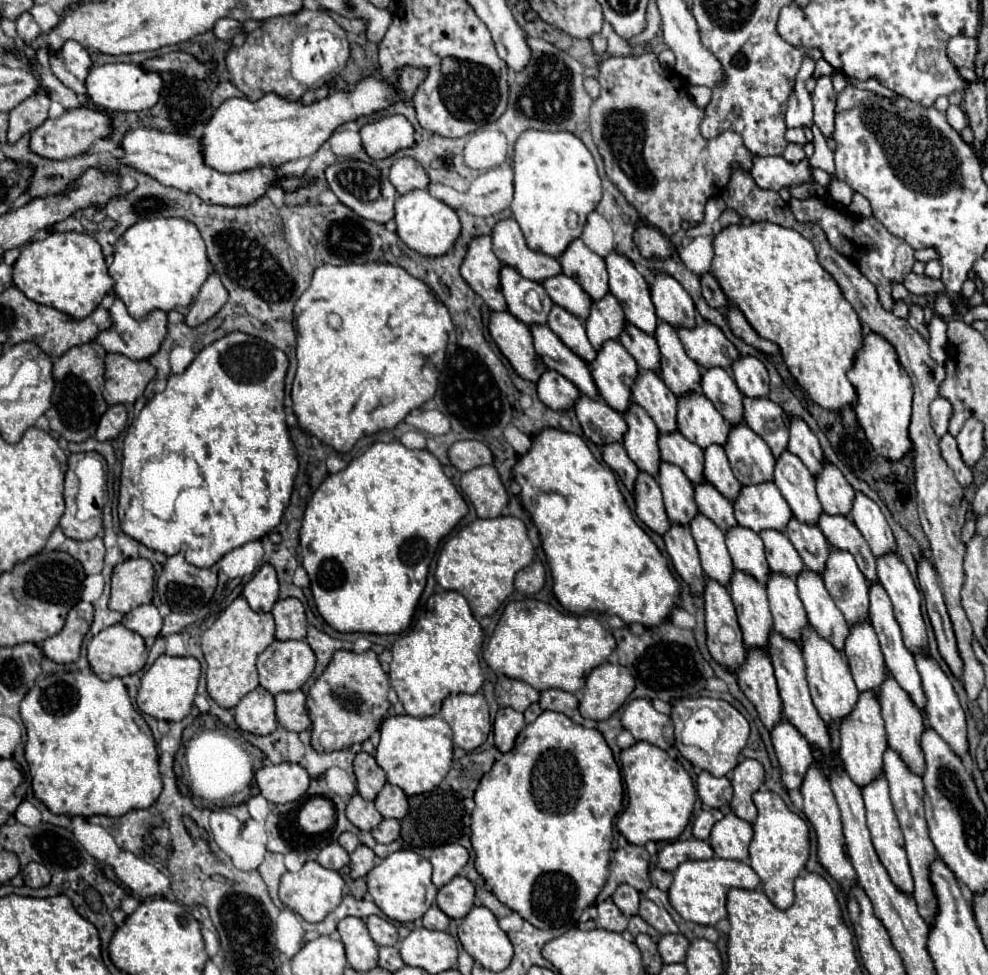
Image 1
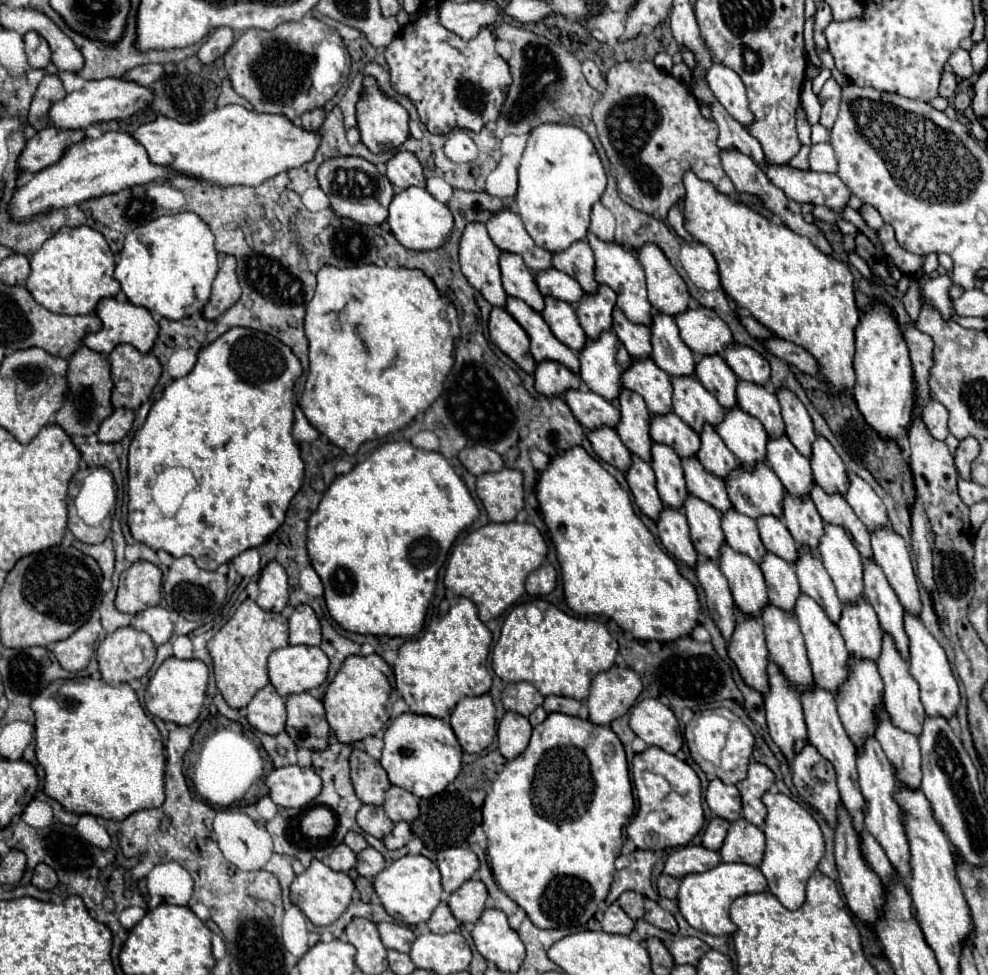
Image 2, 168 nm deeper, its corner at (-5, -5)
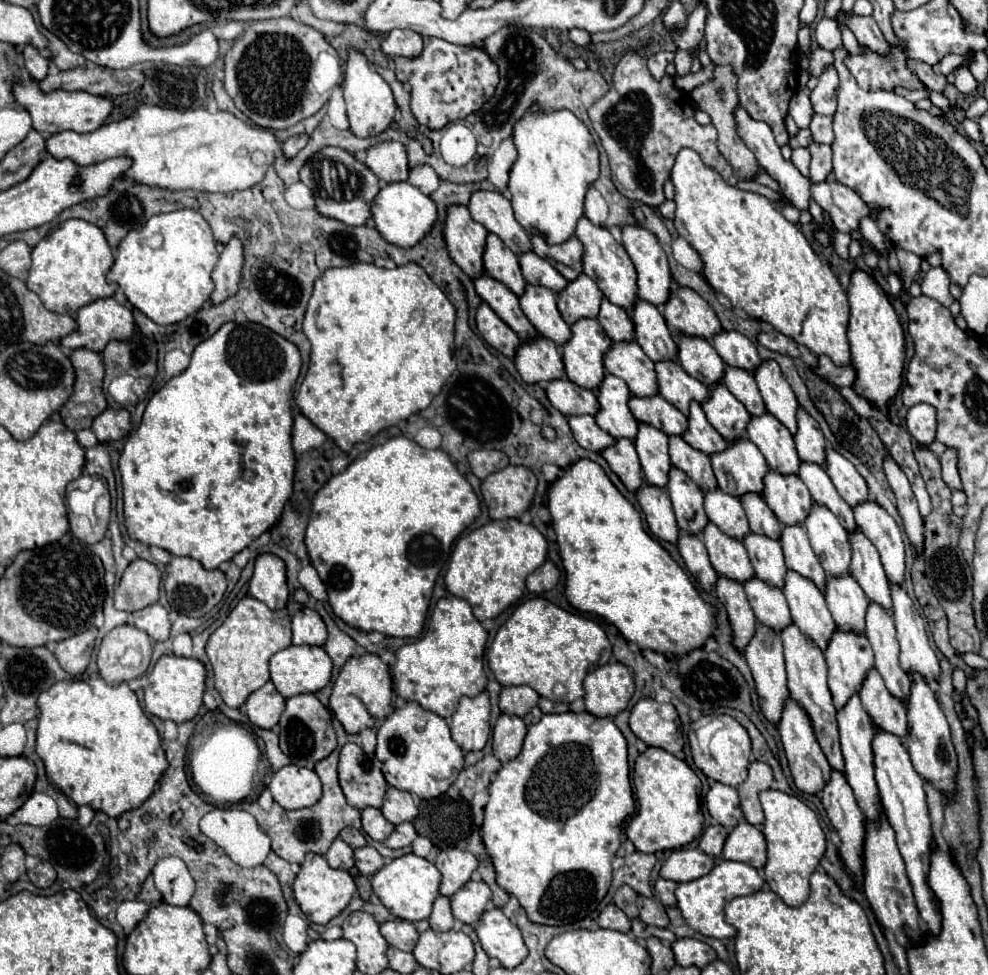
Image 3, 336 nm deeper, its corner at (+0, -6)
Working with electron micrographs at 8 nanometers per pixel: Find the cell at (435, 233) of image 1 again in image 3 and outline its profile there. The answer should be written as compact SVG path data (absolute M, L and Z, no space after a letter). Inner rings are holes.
M393 182L393 184L385 184L379 194L375 196L373 204L371 204L371 212L373 212L373 220L375 220L375 228L379 230L379 234L401 248L413 248L415 244L419 244L433 228L435 220L437 220L437 206L435 202L425 196L419 188L411 186L409 182Z

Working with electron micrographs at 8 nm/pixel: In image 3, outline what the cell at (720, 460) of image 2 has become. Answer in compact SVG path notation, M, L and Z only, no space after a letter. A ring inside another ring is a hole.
M691 402L689 428L683 434L683 440L707 456L723 452L729 446L727 440L723 440L723 436L719 436L719 432L715 432L715 428L707 422L703 408L695 402Z

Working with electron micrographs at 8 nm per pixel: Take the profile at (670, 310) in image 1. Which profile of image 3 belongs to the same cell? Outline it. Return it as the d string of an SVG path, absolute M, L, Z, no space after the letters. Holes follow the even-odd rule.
M623 228L623 246L637 268L637 296L653 306L663 306L671 294L667 256L655 236L645 228Z

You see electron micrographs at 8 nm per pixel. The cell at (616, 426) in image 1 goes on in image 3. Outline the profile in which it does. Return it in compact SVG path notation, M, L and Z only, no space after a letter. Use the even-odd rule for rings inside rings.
M551 380L547 386L547 398L565 416L595 416L599 412L597 396L571 380Z

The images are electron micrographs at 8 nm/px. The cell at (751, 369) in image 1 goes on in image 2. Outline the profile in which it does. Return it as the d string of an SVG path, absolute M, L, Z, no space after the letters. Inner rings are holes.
M734 343L722 351L722 357L732 367L732 371L744 379L758 385L764 385L770 379L770 365L768 361L752 347Z

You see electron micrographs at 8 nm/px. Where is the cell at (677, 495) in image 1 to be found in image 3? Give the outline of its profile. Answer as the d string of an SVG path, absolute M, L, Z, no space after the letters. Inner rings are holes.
M639 424L635 448L639 454L643 476L645 476L647 484L657 486L657 488L665 488L669 482L669 472L671 472L667 436L657 428L651 428L647 424Z

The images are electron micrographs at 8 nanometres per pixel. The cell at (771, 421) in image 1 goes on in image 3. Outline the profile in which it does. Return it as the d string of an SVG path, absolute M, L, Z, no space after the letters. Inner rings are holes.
M727 366L725 376L723 376L723 384L747 408L747 412L751 416L763 416L767 412L753 374L749 374L745 370L739 370L739 368Z

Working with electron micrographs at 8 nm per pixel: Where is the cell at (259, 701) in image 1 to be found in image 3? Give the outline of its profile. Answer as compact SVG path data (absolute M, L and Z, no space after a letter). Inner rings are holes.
M267 682L255 690L245 702L245 714L259 728L273 728L279 722L279 716L285 708L285 698L275 690L273 682Z

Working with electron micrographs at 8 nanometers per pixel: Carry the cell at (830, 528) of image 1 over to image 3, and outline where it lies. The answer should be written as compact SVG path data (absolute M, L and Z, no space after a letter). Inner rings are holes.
M801 462L801 468L799 468L799 478L805 482L805 486L809 488L811 496L813 496L813 502L829 508L837 518L839 522L843 524L843 528L847 532L855 532L857 524L855 524L855 518L853 518L853 510L851 506L839 496L839 492L835 490L831 478L827 476L825 468L817 466L817 464L807 464L807 462Z

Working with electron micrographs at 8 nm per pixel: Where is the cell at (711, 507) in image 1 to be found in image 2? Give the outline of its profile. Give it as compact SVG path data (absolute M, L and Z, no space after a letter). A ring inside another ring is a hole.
M696 455L682 459L682 469L684 469L684 477L686 477L686 487L692 495L704 499L720 513L724 513L732 507L724 481L708 471L704 471L704 467Z

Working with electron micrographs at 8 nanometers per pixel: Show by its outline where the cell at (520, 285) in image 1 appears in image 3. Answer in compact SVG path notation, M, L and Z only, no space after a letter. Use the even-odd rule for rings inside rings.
M495 234L487 236L483 266L491 278L503 282L513 294L523 296L527 282L521 274L519 258L507 246L503 246L503 242Z

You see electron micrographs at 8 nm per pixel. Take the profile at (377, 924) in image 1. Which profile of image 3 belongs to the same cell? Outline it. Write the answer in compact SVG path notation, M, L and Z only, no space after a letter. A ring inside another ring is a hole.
M391 920L391 922L381 924L381 934L389 946L399 948L403 952L411 952L419 938L415 926L405 920Z

